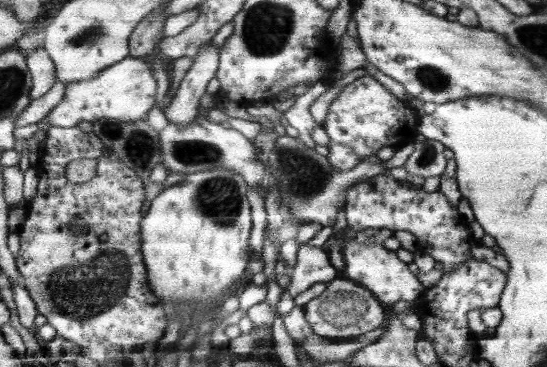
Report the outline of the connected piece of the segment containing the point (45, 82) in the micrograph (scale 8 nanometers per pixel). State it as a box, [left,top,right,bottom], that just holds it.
[28,48,58,102]

